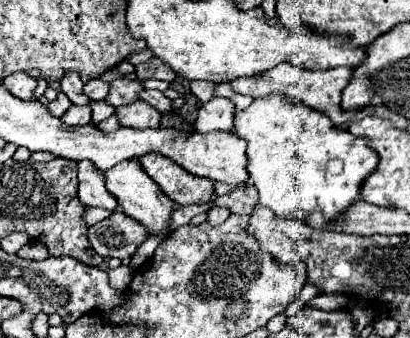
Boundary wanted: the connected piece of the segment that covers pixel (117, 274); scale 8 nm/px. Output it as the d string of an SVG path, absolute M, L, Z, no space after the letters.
M102 265L102 269L108 273L108 281L110 281L110 285L112 285L114 289L118 289L118 291L128 289L128 285L130 285L130 281L132 281L132 269L130 269L130 267L120 265L118 269L110 269L108 265Z

